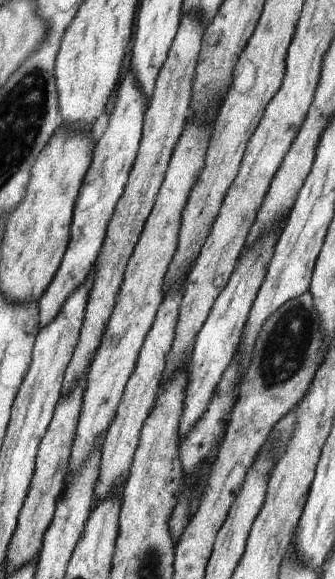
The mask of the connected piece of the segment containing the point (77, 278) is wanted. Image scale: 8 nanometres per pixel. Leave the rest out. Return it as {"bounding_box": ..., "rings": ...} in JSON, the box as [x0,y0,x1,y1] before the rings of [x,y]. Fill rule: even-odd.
{"bounding_box":[38,72,150,328],"rings":[[[128,72],[120,83],[114,111],[108,119],[108,129],[93,145],[91,163],[78,198],[74,205],[70,225],[69,243],[61,260],[60,268],[54,275],[50,286],[38,302],[39,328],[47,327],[55,321],[64,303],[77,291],[88,278],[106,238],[106,229],[113,217],[118,201],[123,195],[131,168],[134,166],[143,133],[143,118],[150,98],[146,98]]]}

